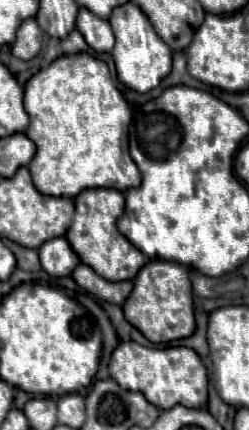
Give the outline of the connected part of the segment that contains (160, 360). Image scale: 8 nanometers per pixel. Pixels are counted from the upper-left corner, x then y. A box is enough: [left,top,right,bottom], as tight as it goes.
[110,342,208,410]

